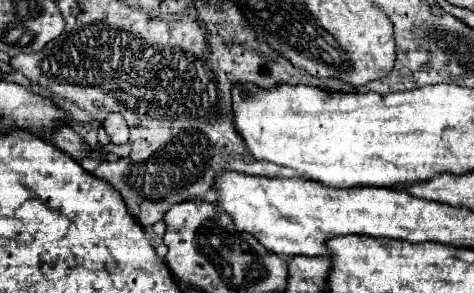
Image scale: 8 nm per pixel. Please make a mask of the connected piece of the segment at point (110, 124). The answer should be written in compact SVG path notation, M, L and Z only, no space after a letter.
M111 112L105 120L103 120L103 128L105 132L109 134L111 142L113 144L127 144L127 138L129 138L129 128L127 128L127 122L121 114L117 112Z

